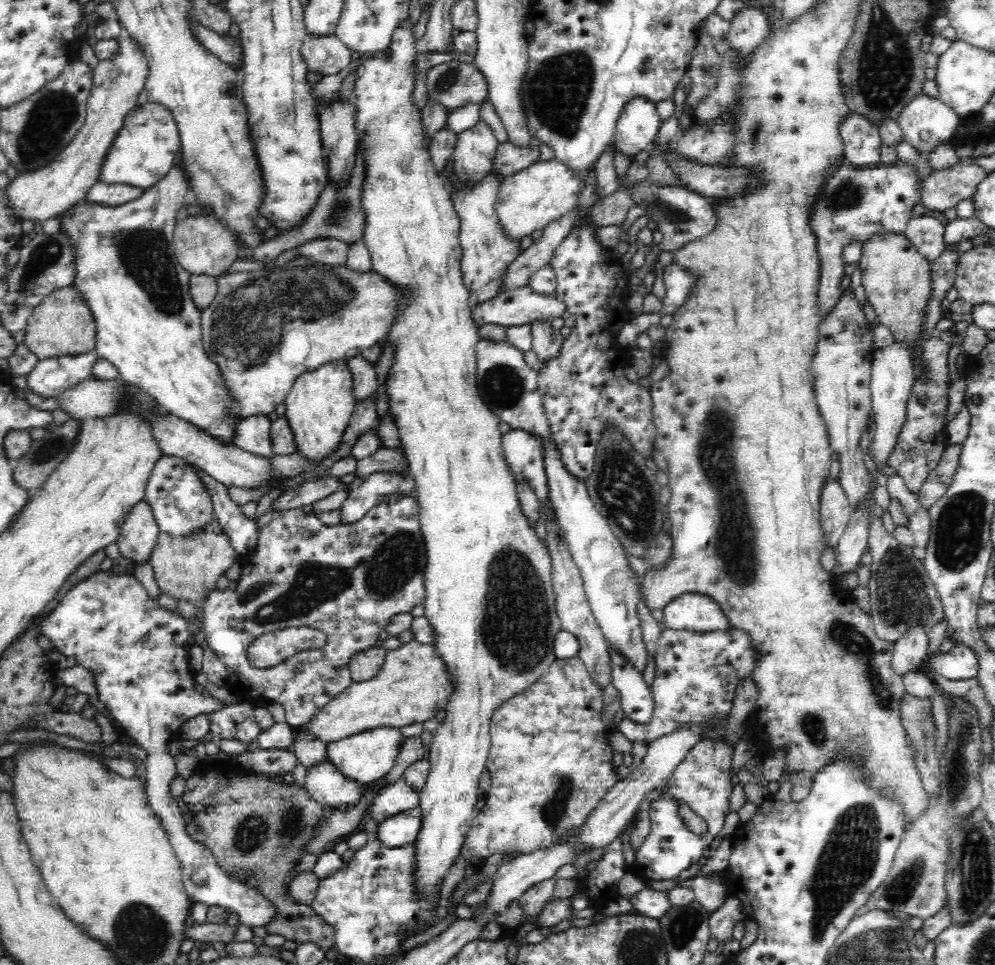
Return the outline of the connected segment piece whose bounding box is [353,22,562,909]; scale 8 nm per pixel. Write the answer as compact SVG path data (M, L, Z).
M398 22L398 25L396 25L396 26L395 26L395 28L394 28L394 32L392 32L392 33L391 33L391 38L390 38L390 40L391 40L391 42L390 42L390 45L388 45L388 46L390 46L390 50L392 50L392 58L390 58L390 60L386 60L386 58L384 58L384 52L376 52L376 56L374 56L374 58L370 58L370 60L368 60L368 62L364 62L364 64L362 64L362 66L360 66L360 68L358 68L358 70L356 70L356 74L358 74L358 80L356 80L356 86L354 86L354 94L356 94L356 98L358 98L358 100L356 100L356 110L353 110L353 114L354 114L354 132L355 132L355 134L356 134L356 136L358 136L358 143L360 143L360 145L362 145L362 155L364 155L364 184L363 184L363 188L362 188L362 209L364 209L364 236L362 236L362 238L363 238L363 240L364 240L364 243L366 243L366 246L367 246L367 247L368 247L368 251L370 251L370 264L371 264L371 270L372 270L372 271L374 271L374 272L375 272L375 274L378 274L378 275L380 275L380 276L381 276L381 277L382 277L382 279L386 279L386 282L388 282L388 283L390 283L390 286L393 286L393 288L395 288L395 290L397 290L397 292L399 292L399 303L398 303L398 304L397 304L397 307L396 307L396 308L395 308L395 311L394 311L394 312L393 312L393 321L392 321L392 322L391 322L391 326L390 326L390 329L388 329L388 330L387 330L387 334L386 334L386 337L385 337L385 340L384 340L384 343L385 343L385 344L389 344L389 346L391 346L391 348L392 348L392 349L394 349L394 350L395 350L395 361L394 361L394 362L393 362L393 365L392 365L392 366L391 366L391 369L390 369L390 370L389 370L389 377L388 377L388 378L387 378L387 383L386 383L386 384L385 384L385 386L386 386L386 392L385 392L385 394L386 394L386 396L387 396L387 399L388 399L388 404L389 404L389 412L388 412L388 414L390 414L390 415L391 415L391 419L392 419L392 420L394 420L394 423L395 423L395 427L396 427L396 428L398 428L398 431L399 431L399 437L400 437L400 440L401 440L401 444L402 444L402 446L403 446L403 448L404 448L404 451L405 451L405 454L406 454L406 461L407 461L407 462L408 462L408 467L409 467L409 470L410 470L410 472L409 472L409 474L410 474L410 475L411 475L411 476L412 476L412 477L414 477L414 482L415 482L415 487L416 487L416 491L415 491L415 492L416 492L416 493L417 493L417 496L416 496L416 500L417 500L417 503L418 503L418 506L419 506L419 524L420 524L420 526L421 526L421 532L422 532L422 537L423 537L423 538L424 538L424 545L425 545L425 557L426 557L426 560L427 560L427 563L426 563L426 566L425 566L425 593L426 593L426 596L425 596L425 602L424 602L424 604L423 604L423 606L424 606L424 616L425 616L425 617L426 617L426 618L427 618L427 619L428 619L428 620L429 620L429 623L430 623L430 624L431 624L431 627L432 627L432 630L433 630L433 631L434 631L434 640L433 640L433 644L434 644L434 645L436 645L436 649L438 649L438 653L441 653L441 656L442 656L442 657L443 657L443 659L444 659L444 661L445 661L445 664L446 664L446 665L447 665L447 666L449 666L449 672L451 672L451 676L453 676L453 679L452 679L452 681L454 681L454 694L452 694L452 696L450 696L450 700L449 700L449 702L448 702L448 706L446 706L446 708L445 708L445 712L446 712L446 716L445 716L445 718L444 718L444 720L443 720L443 722L442 722L442 723L441 723L441 724L440 724L440 725L439 725L439 726L438 726L438 728L437 728L437 730L436 730L436 731L435 731L435 733L433 733L433 739L432 739L432 740L431 740L431 746L430 746L430 747L429 747L429 756L428 756L428 760L429 760L429 761L430 761L430 768L429 768L429 775L428 775L428 776L427 776L427 779L426 779L426 782L425 782L425 784L424 784L424 785L423 785L423 788L422 788L422 790L421 790L421 791L419 791L419 794L418 794L418 795L419 795L419 807L420 807L420 811L422 811L422 828L420 828L420 829L419 829L419 833L418 833L418 836L417 836L417 838L416 838L416 840L415 840L415 842L414 842L414 857L413 857L413 866L414 866L414 872L412 872L412 879L414 879L414 880L412 880L412 890L414 890L414 892L416 892L416 895L418 895L418 897L420 897L420 899L424 899L424 901L426 901L426 903L428 903L428 906L430 906L430 907L432 907L432 909L436 909L436 908L437 908L437 907L438 907L438 902L439 902L439 901L440 901L440 894L441 894L441 890L442 890L442 886L443 886L443 883L444 883L444 877L445 877L445 876L446 876L446 874L448 874L448 872L449 872L449 871L450 871L450 868L451 868L451 867L452 867L452 864L453 864L453 863L454 863L454 860L455 860L455 858L456 858L456 857L457 857L457 856L460 856L460 854L461 854L461 846L462 846L462 843L464 843L464 842L465 842L465 836L466 836L466 835L467 835L467 834L468 834L468 832L469 832L469 828L470 828L470 826L472 826L472 823L473 823L473 818L474 818L474 817L472 817L472 810L474 810L474 806L476 806L476 802L478 802L478 800L479 800L479 798L480 798L480 797L481 797L481 796L482 796L482 794L481 794L481 792L480 792L480 789L479 789L479 788L478 788L478 780L479 780L479 778L480 778L480 774L482 774L482 770L484 770L484 767L485 767L485 766L486 766L486 763L487 763L487 758L488 758L488 755L489 755L489 750L490 750L490 747L491 747L491 746L490 746L490 744L491 744L491 740L490 740L490 729L489 729L489 728L490 728L490 720L491 720L491 718L492 718L492 715L493 715L493 714L494 714L494 712L495 712L495 711L496 711L496 708L500 708L500 706L502 706L502 704L504 704L504 702L506 702L506 701L507 701L507 700L510 700L510 698L512 698L512 696L514 696L514 695L516 695L516 694L518 694L518 693L522 693L522 692L523 692L523 691L525 691L525 690L526 690L526 688L530 688L530 685L531 685L531 684L534 684L534 682L538 682L538 680L540 680L540 678L542 678L542 676L545 676L545 675L546 675L546 674L547 674L547 673L548 673L548 670L549 670L549 669L550 669L550 666L551 666L551 664L552 664L552 662L554 662L554 660L555 660L555 659L556 659L556 658L555 658L555 654L554 654L554 640L555 640L555 634L556 634L556 633L557 633L557 632L560 632L560 630L562 630L562 621L560 621L560 617L558 617L558 615L557 615L557 610L556 610L556 599L555 599L555 594L554 594L554 591L553 591L553 586L552 586L552 559L551 559L551 556L550 556L550 553L549 553L549 552L548 552L548 549L547 549L547 548L546 548L546 547L544 547L544 544L543 544L543 542L542 542L542 540L540 540L540 538L538 538L538 536L537 536L537 535L536 535L536 532L535 532L535 530L534 530L534 529L533 529L533 528L531 528L531 527L530 527L530 526L529 526L529 523L528 523L528 519L526 519L526 517L524 517L524 513L522 513L522 509L521 509L521 508L520 508L520 503L519 503L519 498L518 498L518 495L517 495L517 488L516 488L516 483L517 483L517 482L516 482L516 479L514 479L514 476L513 476L513 474L512 474L512 473L511 473L511 471L510 471L510 468L508 468L508 467L507 467L507 463L506 463L506 460L504 460L504 459L503 459L503 448L502 448L502 436L503 436L503 435L502 435L502 432L500 432L500 430L499 430L499 422L500 422L500 421L499 421L499 419L498 419L498 418L497 418L497 417L496 417L496 416L495 416L495 415L494 415L494 414L493 414L493 412L492 412L492 411L490 411L490 409L488 409L488 407L486 407L486 404L485 404L485 402L484 402L484 401L482 401L482 398L481 398L481 397L480 397L480 394L479 394L479 391L478 391L478 390L477 390L477 380L476 380L476 377L477 377L477 360L476 360L476 353L475 353L475 352L476 352L476 349L475 349L475 346L476 346L476 343L477 343L477 342L478 342L478 341L479 341L479 340L480 340L480 339L481 339L481 338L480 338L480 335L479 335L479 327L478 327L478 326L477 326L477 325L476 325L476 321L474 321L474 320L473 320L473 309L472 309L472 308L470 308L470 305L469 305L469 289L468 289L468 288L466 288L466 287L465 287L465 283L464 283L464 280L463 280L463 278L462 278L462 271L461 271L461 258L462 258L462 249L461 249L461 246L460 246L460 243L459 243L459 226L460 226L460 221L459 221L459 216L458 216L458 215L457 215L457 212L456 212L456 211L455 211L455 208L454 208L454 207L453 207L453 206L454 206L454 203L453 203L453 200L452 200L452 198L451 198L451 192L450 192L450 188L448 188L448 187L447 187L447 184L446 184L446 181L445 181L445 179L444 179L444 178L443 178L443 177L442 177L442 176L441 176L441 175L440 175L440 172L437 172L437 169L436 169L436 165L434 165L434 164L433 164L433 159L432 159L432 155L431 155L431 153L430 153L430 152L429 152L429 144L430 144L430 140L429 140L429 139L428 139L428 133L426 133L426 132L425 132L425 129L424 129L424 119L423 119L423 120L422 120L422 122L420 122L420 114L418 114L418 110L416 110L416 106L414 106L414 104L412 104L412 102L410 102L410 96L412 96L412 86L414 86L414 60L417 60L417 64L418 64L418 59L419 59L419 54L418 54L418 50L417 50L417 49L416 49L416 40L414 40L414 36L412 36L412 24L408 24L408 22L404 22L404 24L399 24L399 22Z

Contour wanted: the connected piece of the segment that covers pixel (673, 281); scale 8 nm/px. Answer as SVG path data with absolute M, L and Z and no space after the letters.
M674 262L664 267L662 278L666 293L661 300L663 307L659 313L662 316L673 315L675 309L686 300L687 292L693 280L691 280L690 274L686 274L682 267L675 266Z

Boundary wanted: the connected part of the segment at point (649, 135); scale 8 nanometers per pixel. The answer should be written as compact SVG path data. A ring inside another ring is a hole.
M642 96L631 97L618 117L612 143L633 162L642 150L649 149L658 134L660 123L653 101Z

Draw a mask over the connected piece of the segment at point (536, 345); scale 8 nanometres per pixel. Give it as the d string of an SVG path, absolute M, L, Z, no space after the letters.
M540 319L533 320L531 349L538 355L539 364L547 363L557 357L563 343L560 330L552 327L552 319L542 322Z

